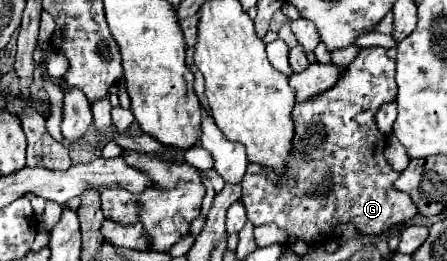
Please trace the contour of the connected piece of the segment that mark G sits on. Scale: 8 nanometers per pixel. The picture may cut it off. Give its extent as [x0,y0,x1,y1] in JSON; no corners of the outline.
[242,47,418,245]

